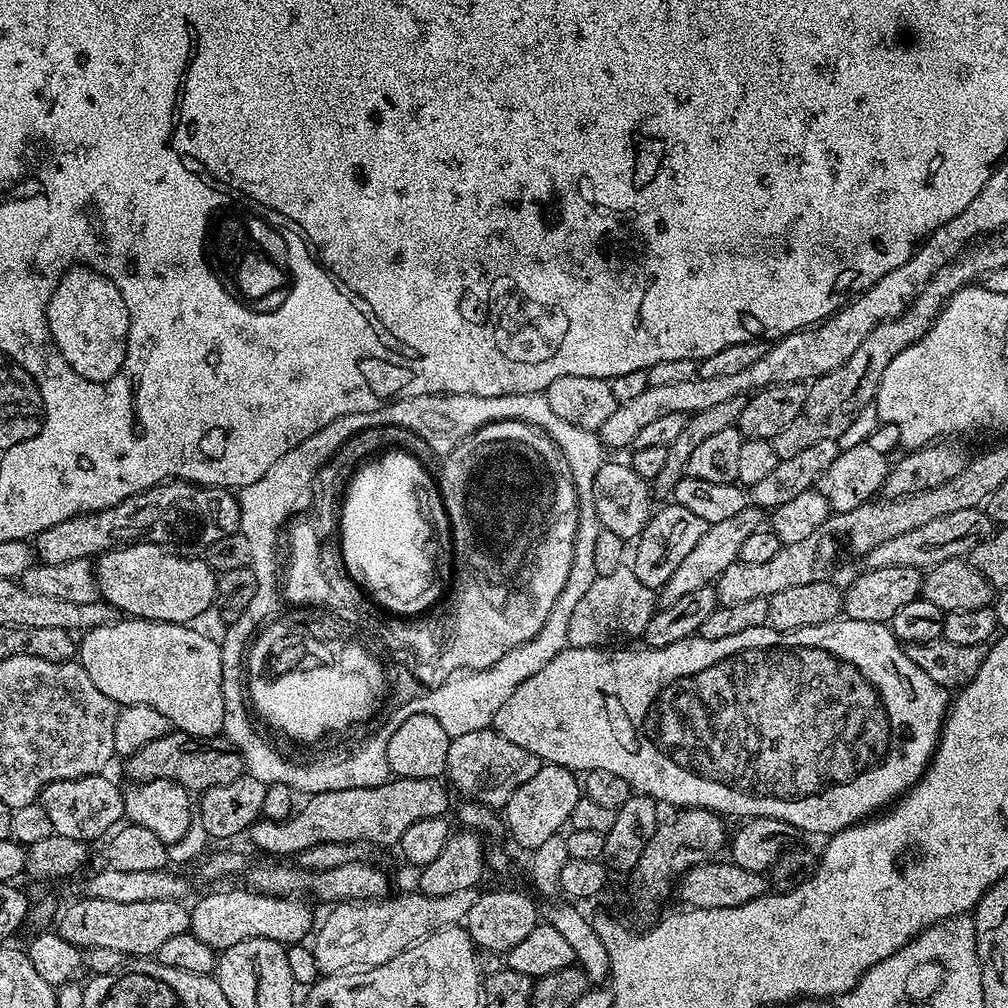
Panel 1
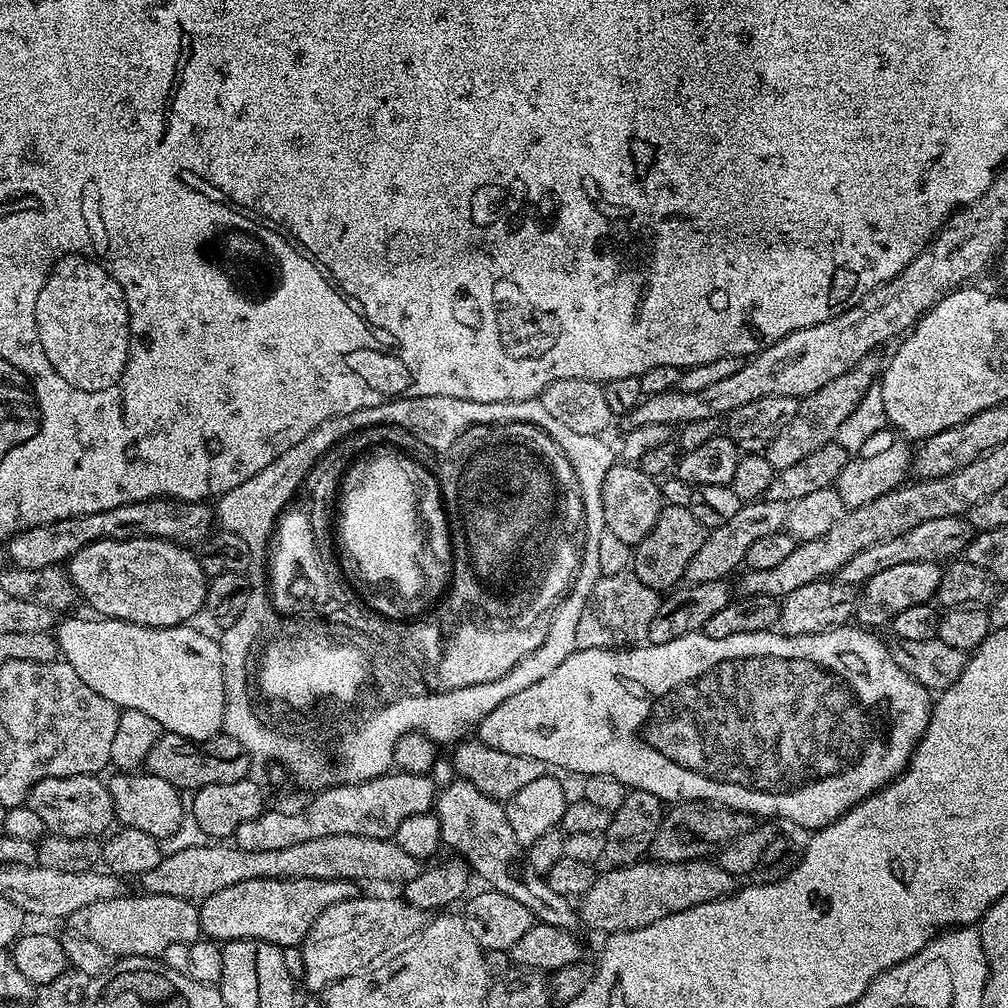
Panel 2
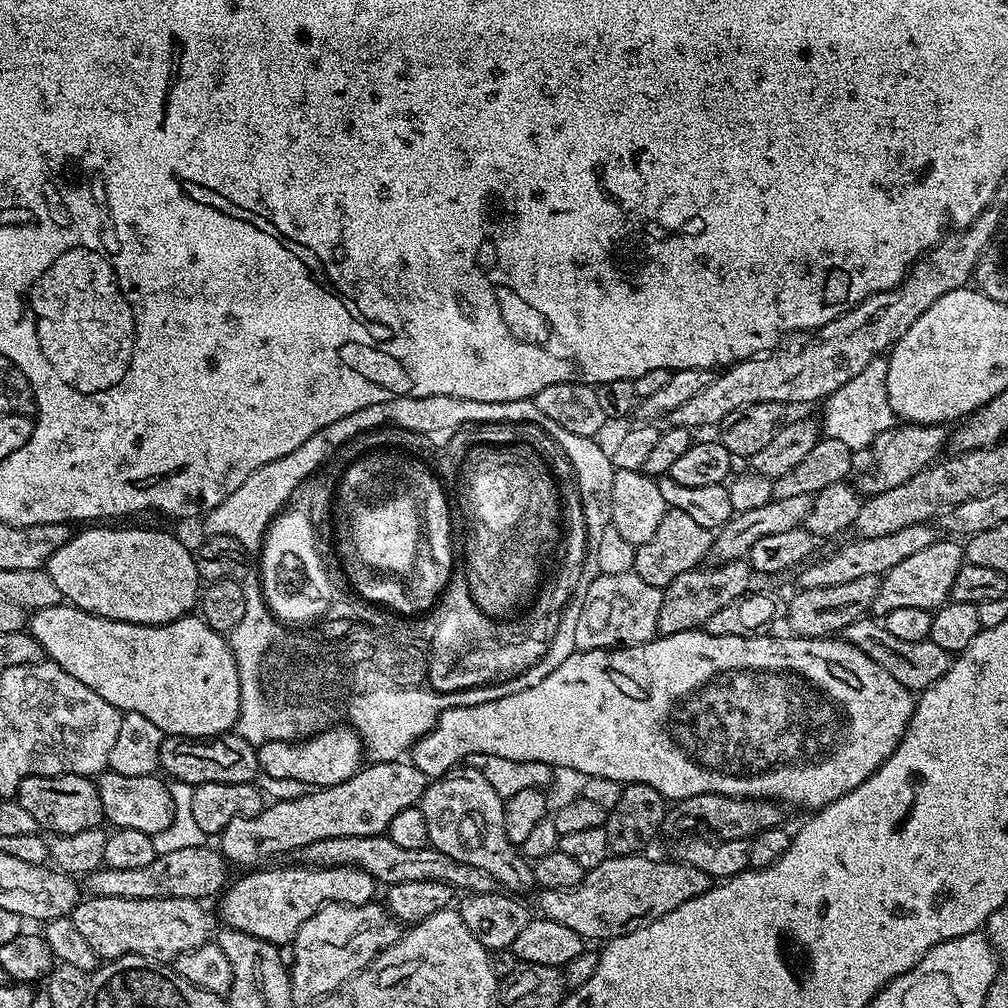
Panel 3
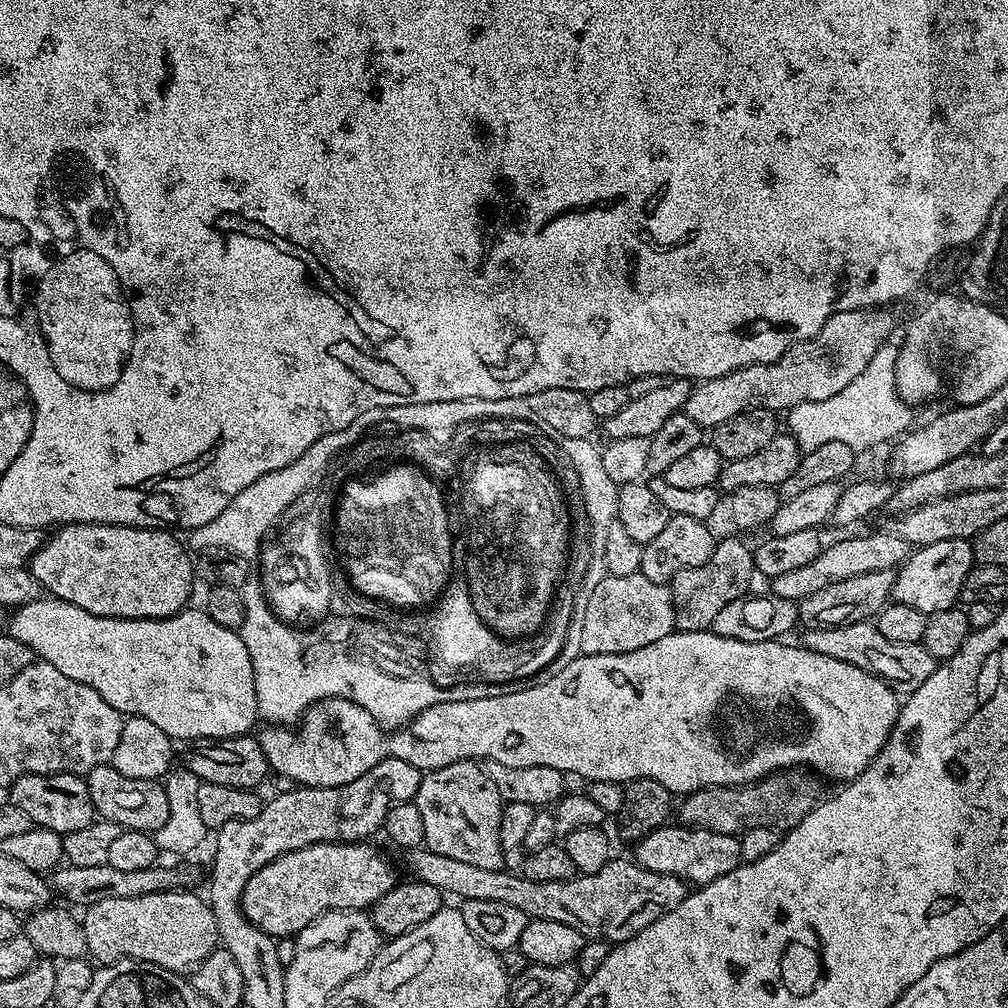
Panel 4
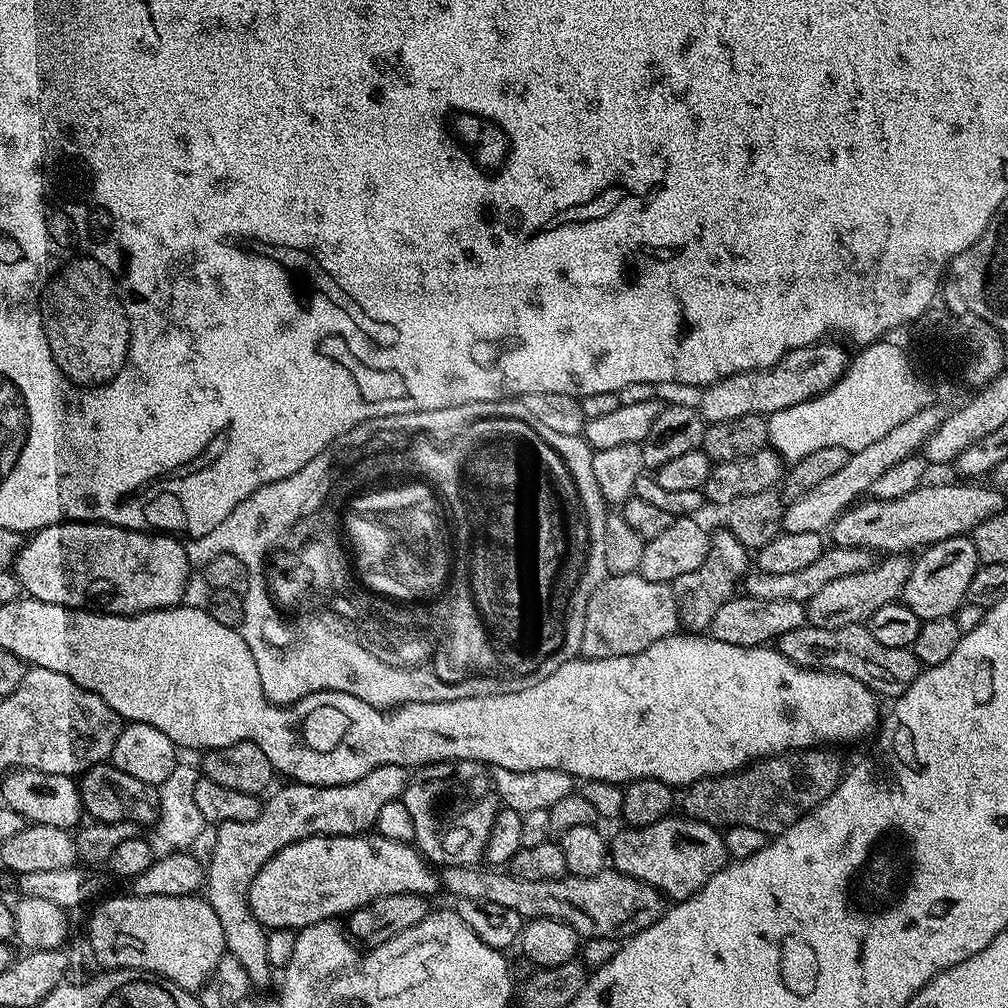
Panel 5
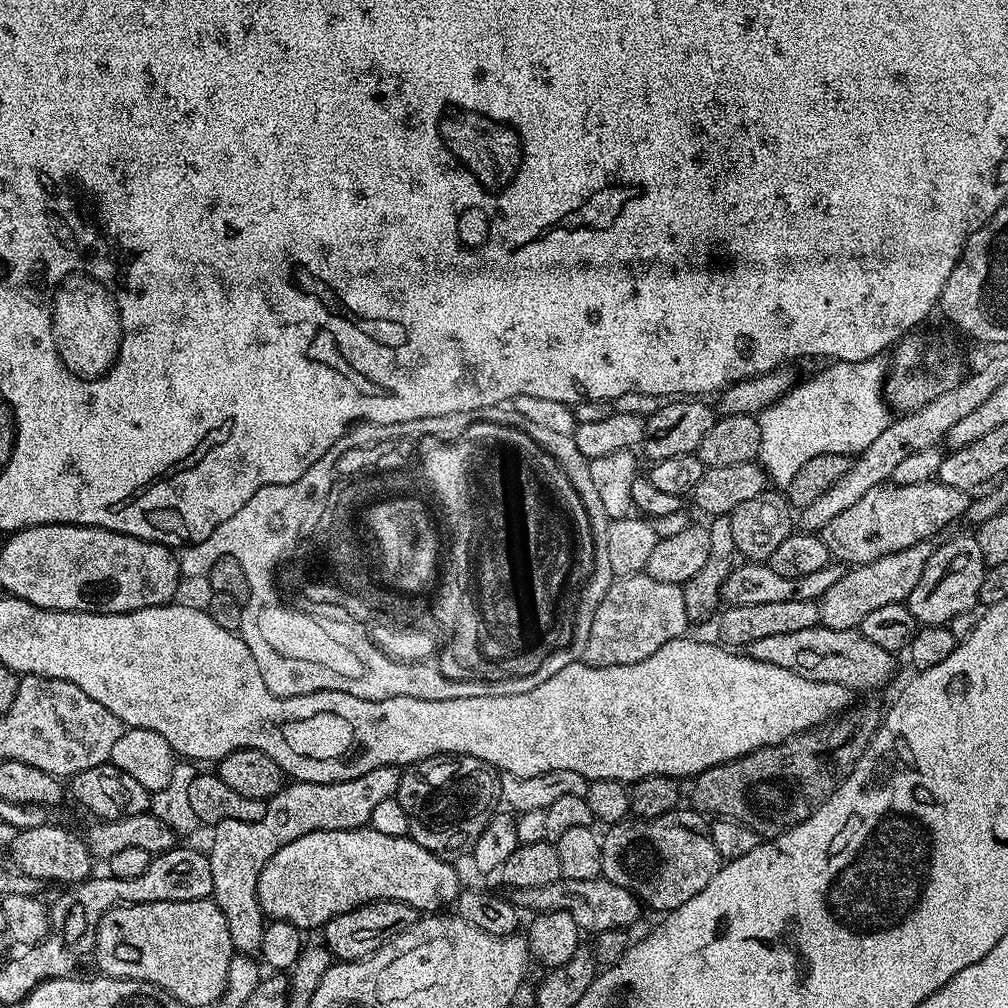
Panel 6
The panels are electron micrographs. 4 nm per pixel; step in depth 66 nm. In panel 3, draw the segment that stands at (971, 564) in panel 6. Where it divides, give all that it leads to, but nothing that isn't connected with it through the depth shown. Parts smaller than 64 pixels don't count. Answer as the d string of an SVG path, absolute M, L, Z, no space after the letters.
M938 538L935 543L926 546L926 550L921 550L918 554L904 559L903 562L898 562L894 570L885 572L880 577L878 594L874 598L871 611L877 612L875 615L883 618L890 610L899 610L909 606L935 610L948 603L954 586L954 578L958 578L958 570L966 562L964 544L955 539L952 540Z

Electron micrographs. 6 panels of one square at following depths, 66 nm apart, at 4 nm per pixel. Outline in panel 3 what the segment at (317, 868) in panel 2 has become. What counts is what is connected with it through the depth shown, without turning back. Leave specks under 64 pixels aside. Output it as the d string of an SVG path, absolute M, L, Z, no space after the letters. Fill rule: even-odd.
M387 834L379 836L343 836L342 838L318 838L318 842L310 842L301 848L295 848L290 853L291 859L297 865L314 868L333 868L334 866L350 866L366 870L384 886L401 884L402 882L442 882L448 884L457 893L486 894L497 891L498 885L486 870L478 870L478 866L470 866L466 862L458 862L450 858L450 854L442 854L442 850L419 848L409 850L398 846ZM215 847L171 851L160 854L147 866L135 870L114 870L99 867L83 877L82 884L88 896L102 898L190 898L207 901L207 896L215 897L229 883L230 865Z

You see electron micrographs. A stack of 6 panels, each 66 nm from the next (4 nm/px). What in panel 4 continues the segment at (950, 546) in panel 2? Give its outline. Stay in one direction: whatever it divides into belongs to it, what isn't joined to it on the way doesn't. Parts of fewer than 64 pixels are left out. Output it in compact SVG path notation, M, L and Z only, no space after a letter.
M899 531L868 532L865 536L848 536L845 540L836 540L833 544L825 543L818 558L806 566L789 570L786 574L771 577L771 595L797 602L810 598L825 586L834 586L834 582L843 582L845 578L854 578L858 574L871 574L873 570L896 570L908 559L910 545L901 538Z

